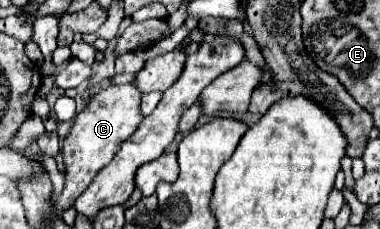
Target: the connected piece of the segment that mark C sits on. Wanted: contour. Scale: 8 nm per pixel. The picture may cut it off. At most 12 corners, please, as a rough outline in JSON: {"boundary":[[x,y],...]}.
{"boundary":[[135,83],[99,91],[63,145],[71,207],[143,121]]}

